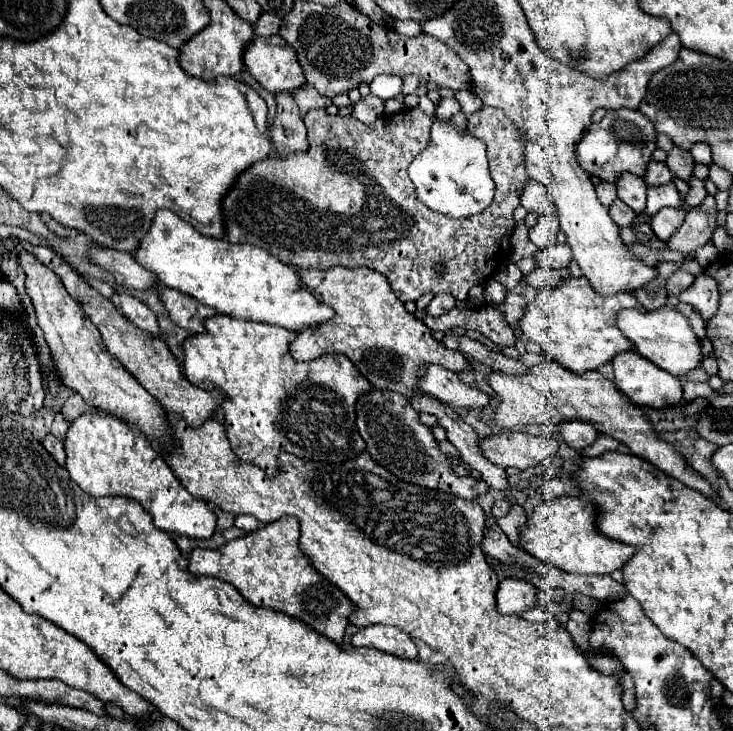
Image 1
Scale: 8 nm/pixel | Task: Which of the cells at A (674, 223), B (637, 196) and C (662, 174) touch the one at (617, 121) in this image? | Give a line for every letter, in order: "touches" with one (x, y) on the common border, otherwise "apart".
A: apart
B: touches (631, 174)
C: touches (646, 168)

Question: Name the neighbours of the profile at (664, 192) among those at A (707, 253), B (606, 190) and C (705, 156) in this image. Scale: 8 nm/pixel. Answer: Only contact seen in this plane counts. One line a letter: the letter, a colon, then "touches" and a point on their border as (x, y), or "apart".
A: apart
B: apart
C: apart

